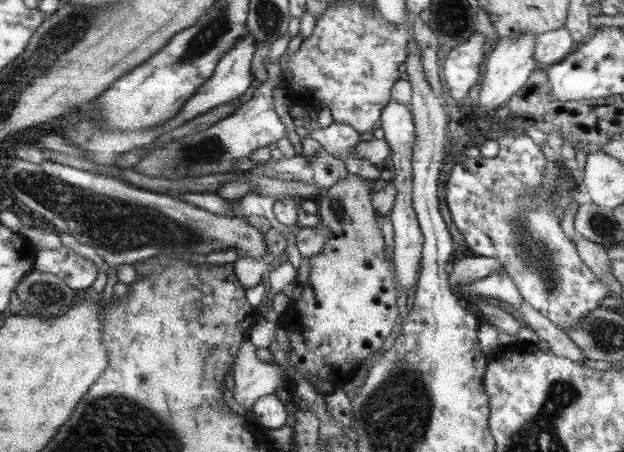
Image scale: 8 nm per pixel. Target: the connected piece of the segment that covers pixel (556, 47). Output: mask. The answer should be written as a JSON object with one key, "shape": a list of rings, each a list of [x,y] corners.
{"shape":[[[566,28],[537,35],[535,58],[538,67],[549,67],[568,57],[577,46]]]}

